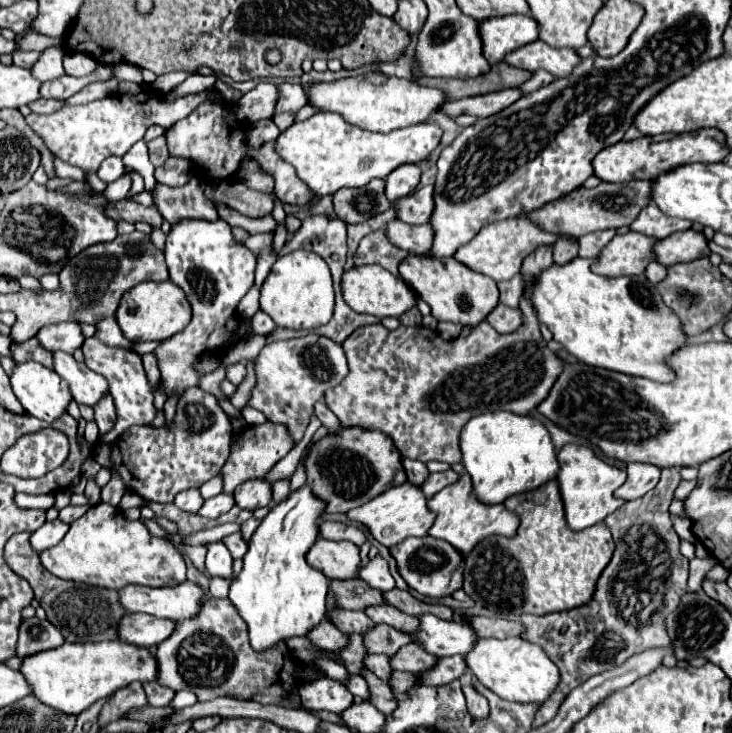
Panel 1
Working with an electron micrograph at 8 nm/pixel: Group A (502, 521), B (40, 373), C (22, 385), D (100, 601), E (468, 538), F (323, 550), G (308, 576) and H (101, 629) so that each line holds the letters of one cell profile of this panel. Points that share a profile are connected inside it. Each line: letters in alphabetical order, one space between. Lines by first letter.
A E
B C
D H
F
G

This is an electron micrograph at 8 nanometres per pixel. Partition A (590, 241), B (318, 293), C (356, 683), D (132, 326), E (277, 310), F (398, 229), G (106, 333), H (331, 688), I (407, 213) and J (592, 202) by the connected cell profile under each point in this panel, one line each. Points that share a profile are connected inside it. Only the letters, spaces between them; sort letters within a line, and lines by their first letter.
A
B E
C
D
F
G
H
I
J

